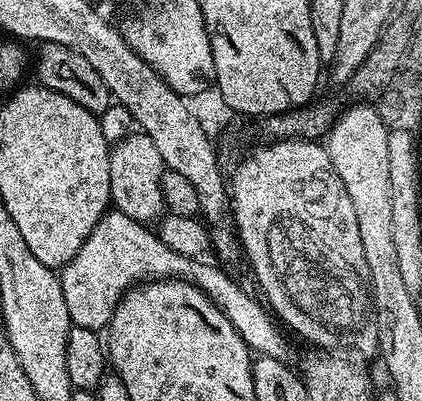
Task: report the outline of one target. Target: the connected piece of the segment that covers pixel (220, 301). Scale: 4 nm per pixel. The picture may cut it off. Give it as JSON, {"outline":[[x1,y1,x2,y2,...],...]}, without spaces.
{"outline":[[110,209,98,221,95,229,91,229,87,241,83,241,75,257,71,257,66,267,60,268,63,301,67,301,70,324,98,333,104,332,119,301,130,287,155,279,182,279,198,287,224,313,227,321,235,325,239,337,243,337,250,352,272,359,288,360,290,356,289,343,285,340,286,332,279,326,270,308,256,294,248,295,223,268,216,267,221,265,205,262,209,261,175,253,175,249,163,245,156,230,127,217,127,213]]}

